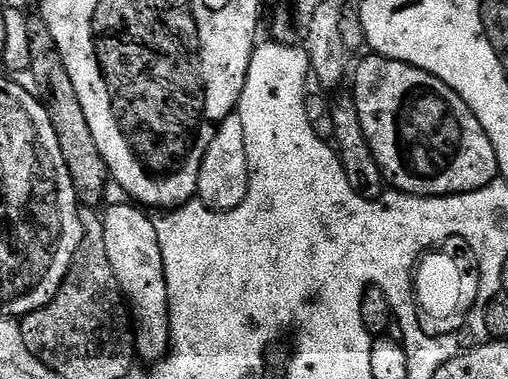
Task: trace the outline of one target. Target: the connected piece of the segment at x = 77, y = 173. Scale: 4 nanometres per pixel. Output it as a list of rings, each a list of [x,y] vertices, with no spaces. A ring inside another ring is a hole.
[[[32,17],[27,22],[30,77],[40,86],[38,95],[48,111],[50,125],[54,125],[54,133],[58,137],[58,149],[62,149],[62,161],[66,161],[66,169],[70,173],[74,193],[83,206],[99,208],[98,205],[104,199],[104,190],[107,189],[108,183],[110,187],[108,166],[102,153],[98,153],[98,145],[94,145],[94,133],[90,133],[90,125],[86,125],[86,113],[82,113],[82,101],[78,101],[78,93],[74,93],[70,73],[62,61],[60,50],[46,21],[39,17]]]

